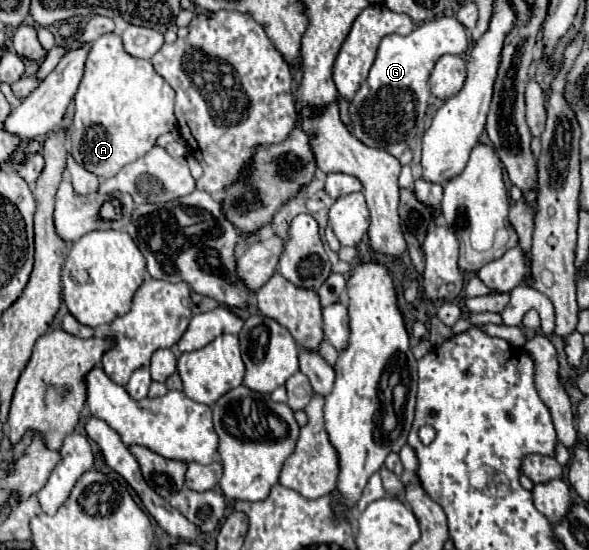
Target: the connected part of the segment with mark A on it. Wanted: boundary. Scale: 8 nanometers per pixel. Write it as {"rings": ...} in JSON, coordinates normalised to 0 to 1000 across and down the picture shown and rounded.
{"rings":[[[175,62],[154,80],[144,135],[124,185],[121,280],[127,295],[168,324],[195,320],[212,298],[246,284],[273,244],[301,233],[294,185],[294,160],[267,135],[256,109],[219,102],[205,65]]]}

